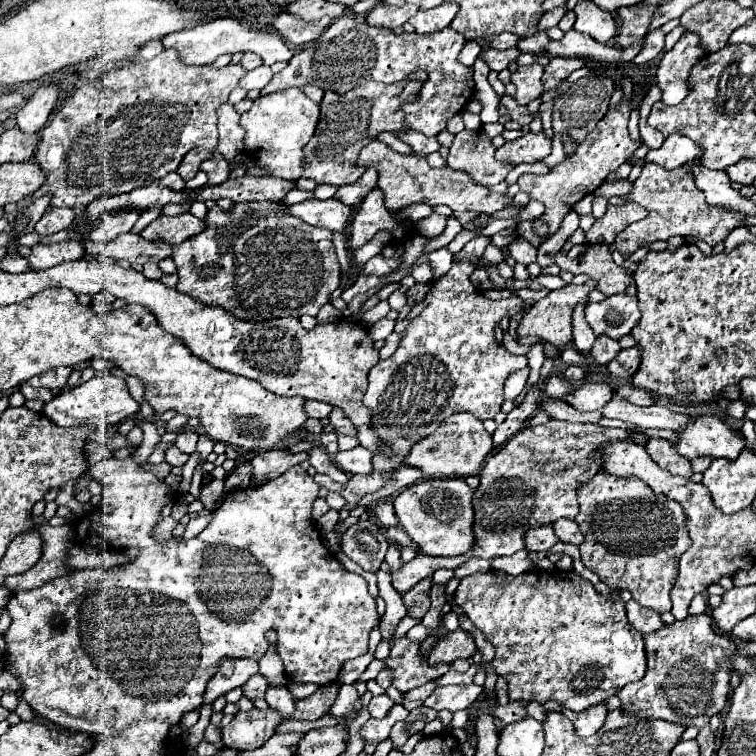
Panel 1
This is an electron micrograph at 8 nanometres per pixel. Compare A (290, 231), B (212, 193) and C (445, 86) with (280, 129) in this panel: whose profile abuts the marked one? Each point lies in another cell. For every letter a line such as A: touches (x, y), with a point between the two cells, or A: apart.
A: apart
B: touches (281, 177)
C: touches (281, 90)

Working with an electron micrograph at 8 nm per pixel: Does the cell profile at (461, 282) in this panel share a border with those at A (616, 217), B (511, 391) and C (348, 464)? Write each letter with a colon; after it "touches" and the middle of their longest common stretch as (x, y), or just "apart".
A: apart
B: touches (506, 378)
C: touches (365, 474)

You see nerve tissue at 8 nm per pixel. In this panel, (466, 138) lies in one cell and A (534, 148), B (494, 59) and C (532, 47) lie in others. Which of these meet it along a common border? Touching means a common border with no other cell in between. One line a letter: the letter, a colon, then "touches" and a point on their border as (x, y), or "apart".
A: touches (500, 160)
B: apart
C: apart

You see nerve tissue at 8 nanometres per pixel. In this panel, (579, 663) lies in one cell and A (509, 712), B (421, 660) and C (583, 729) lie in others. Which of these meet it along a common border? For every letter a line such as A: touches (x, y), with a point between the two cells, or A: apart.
A: touches (518, 700)
B: apart
C: touches (584, 708)

